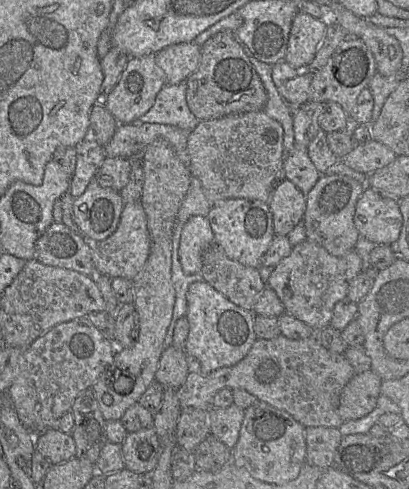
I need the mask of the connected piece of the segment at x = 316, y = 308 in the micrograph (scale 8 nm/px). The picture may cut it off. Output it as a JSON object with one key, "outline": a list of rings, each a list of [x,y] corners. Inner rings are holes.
{"outline":[[[304,240],[273,268],[266,287],[276,293],[285,313],[317,332],[330,325],[335,304],[347,296],[349,281],[341,275],[339,258],[317,243]]]}

